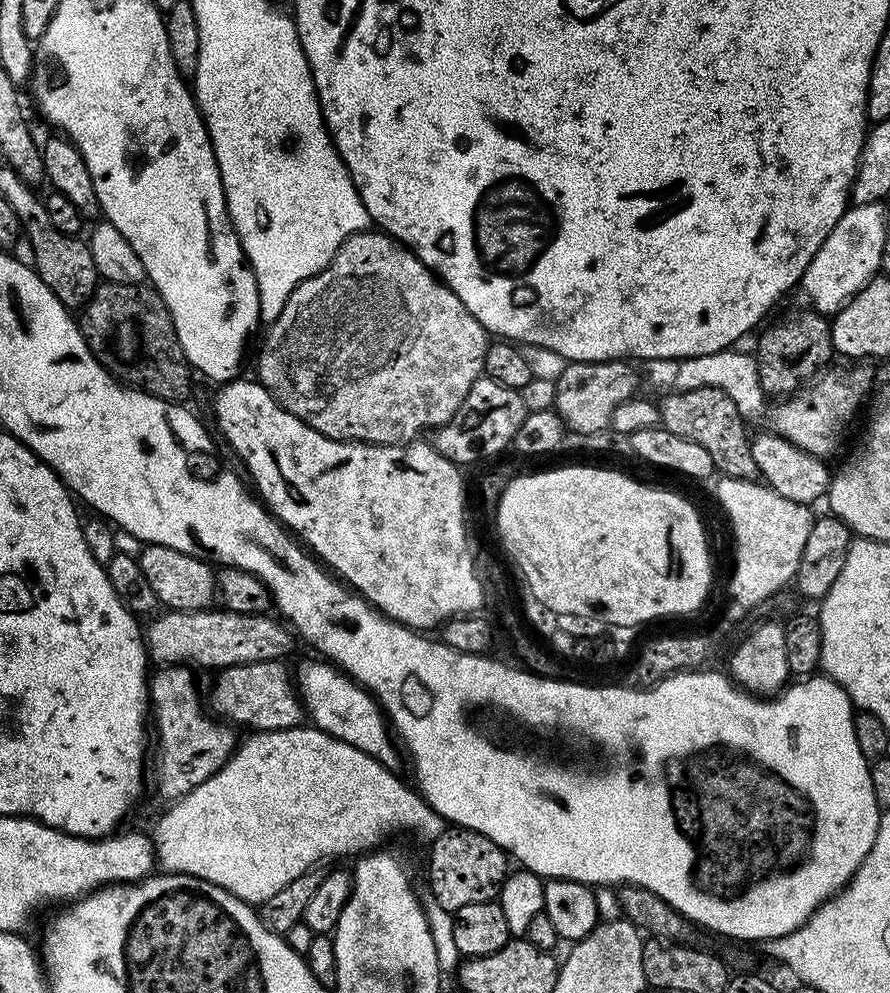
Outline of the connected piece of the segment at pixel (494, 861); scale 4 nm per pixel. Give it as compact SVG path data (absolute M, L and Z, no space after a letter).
M449 827L441 836L431 841L428 852L428 884L438 890L442 910L455 913L470 902L496 900L504 877L510 871L510 857L493 840L469 828Z

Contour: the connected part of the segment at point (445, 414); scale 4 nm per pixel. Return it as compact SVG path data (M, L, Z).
M383 230L355 232L346 238L332 261L318 275L303 280L290 298L286 298L282 314L278 314L273 324L267 325L266 331L264 345L260 348L260 361L256 364L255 375L259 384L290 414L306 422L306 426L318 430L318 434L326 434L326 438L335 440L356 440L359 444L410 444L419 437L416 436L419 432L427 433L450 422L458 406L462 406L470 386L474 386L476 379L484 375L484 352L490 343L489 333L485 332L478 318L474 318L474 314L462 306L462 298L458 298L454 290L450 290L435 272L429 270L412 253L411 248L404 247Z

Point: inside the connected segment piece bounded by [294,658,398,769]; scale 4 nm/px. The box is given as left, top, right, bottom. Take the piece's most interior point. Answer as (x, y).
(334, 703)

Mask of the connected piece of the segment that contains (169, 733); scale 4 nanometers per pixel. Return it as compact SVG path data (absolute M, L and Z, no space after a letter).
M164 666L156 671L151 673L148 685L154 752L156 748L156 788L168 802L175 802L222 770L238 747L237 729L200 709L200 692L191 667Z

